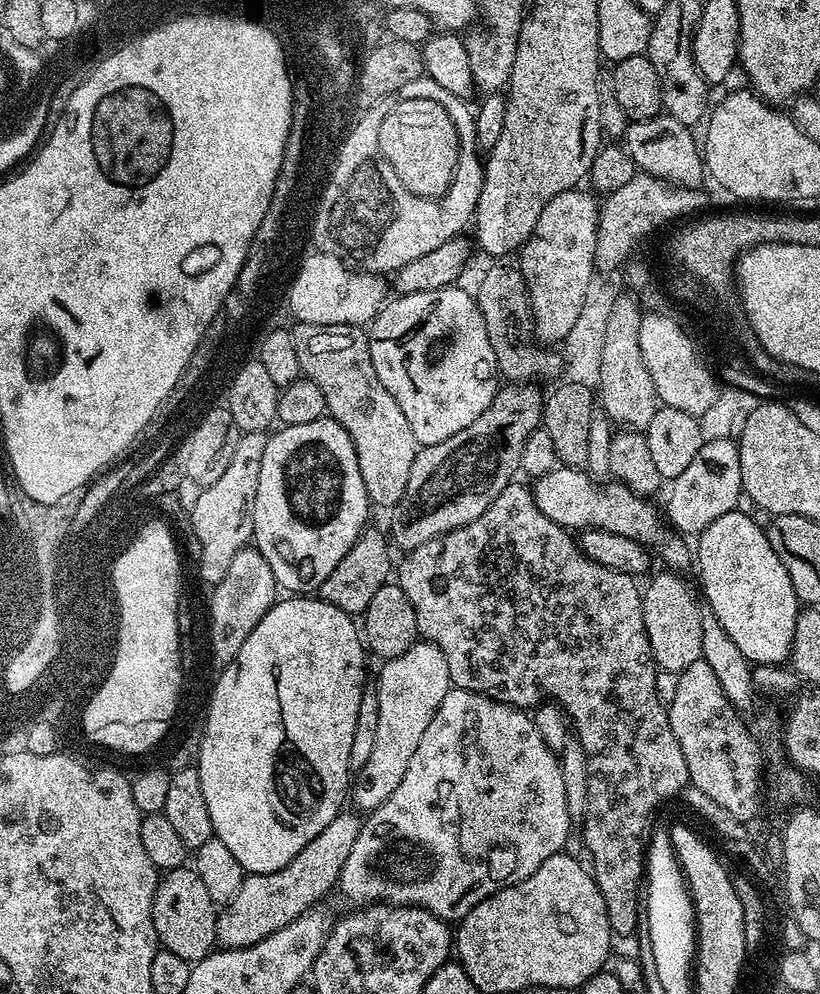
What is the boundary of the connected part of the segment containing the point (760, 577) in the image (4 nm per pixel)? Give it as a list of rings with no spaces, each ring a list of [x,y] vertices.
[[[743,510],[714,518],[695,541],[694,568],[700,571],[707,608],[722,622],[722,630],[730,634],[744,657],[753,665],[783,665],[792,654],[794,626],[802,605],[782,558],[770,546],[767,531]]]

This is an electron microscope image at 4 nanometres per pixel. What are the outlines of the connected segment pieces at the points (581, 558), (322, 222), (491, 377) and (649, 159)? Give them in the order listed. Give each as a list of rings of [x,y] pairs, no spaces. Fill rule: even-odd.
[[[519,482],[508,484],[506,490],[502,490],[502,494],[498,494],[498,498],[494,498],[494,502],[490,502],[490,506],[486,506],[484,513],[478,518],[474,518],[474,522],[470,522],[458,530],[447,532],[438,538],[434,538],[430,542],[426,542],[422,546],[418,546],[413,552],[407,553],[403,558],[405,560],[402,561],[401,564],[399,561],[398,564],[398,576],[400,572],[398,583],[402,590],[406,590],[406,598],[410,598],[410,606],[414,606],[414,618],[418,622],[418,633],[427,643],[436,644],[438,648],[442,650],[442,654],[446,658],[446,666],[450,670],[450,678],[455,687],[465,688],[471,692],[481,692],[482,695],[490,697],[491,700],[497,700],[503,704],[511,704],[513,708],[519,708],[521,710],[535,709],[537,706],[545,703],[545,701],[555,701],[556,704],[563,708],[563,712],[570,721],[571,731],[574,733],[576,739],[580,740],[582,748],[585,750],[586,762],[588,763],[588,801],[586,802],[582,825],[584,825],[584,844],[588,847],[589,858],[592,859],[590,871],[596,880],[598,890],[602,894],[602,902],[606,902],[606,914],[610,918],[610,926],[612,927],[613,933],[615,933],[617,937],[632,936],[639,926],[639,912],[642,909],[642,885],[646,880],[646,853],[650,843],[650,831],[648,832],[648,827],[652,824],[652,815],[655,814],[656,807],[659,806],[660,799],[662,799],[663,796],[679,797],[690,784],[688,771],[686,770],[686,758],[682,758],[682,746],[678,746],[678,738],[674,738],[674,730],[670,726],[667,707],[658,698],[658,690],[656,689],[656,673],[658,669],[656,667],[656,659],[652,657],[650,638],[646,634],[646,626],[644,625],[644,598],[641,585],[636,585],[639,583],[637,583],[633,577],[627,576],[624,572],[619,572],[613,568],[607,568],[604,564],[589,560],[588,557],[584,555],[584,551],[581,550],[577,537],[573,535],[569,529],[558,526],[558,522],[550,522],[550,518],[546,518],[546,514],[542,514],[542,510],[538,510],[538,506],[532,497],[531,487],[529,487],[527,483],[524,485],[519,484]]]
[[[426,74],[416,81],[407,82],[398,93],[400,100],[404,100],[404,96],[432,96],[432,100],[444,100],[444,104],[448,104],[448,112],[452,112],[452,120],[456,120],[456,128],[460,128],[460,136],[464,136],[464,156],[460,156],[460,172],[456,172],[456,184],[452,184],[448,200],[440,200],[440,204],[420,204],[420,200],[412,200],[412,196],[408,196],[404,188],[396,188],[396,176],[392,176],[392,172],[384,172],[384,162],[372,164],[372,152],[376,152],[376,144],[372,144],[372,124],[380,124],[380,116],[384,116],[384,112],[388,112],[388,108],[396,104],[396,95],[392,93],[365,107],[364,117],[357,119],[356,133],[351,135],[351,140],[344,149],[336,177],[324,198],[316,223],[316,238],[328,251],[338,252],[349,260],[359,261],[365,272],[377,274],[395,274],[402,266],[406,266],[406,262],[414,262],[414,258],[422,258],[422,254],[430,254],[430,250],[442,246],[442,242],[450,242],[450,238],[461,235],[465,231],[464,227],[473,223],[484,181],[482,152],[476,142],[476,118],[473,109],[468,109],[469,101],[450,94],[450,90],[438,86],[438,82],[434,82]]]
[[[460,287],[397,295],[396,300],[389,299],[385,303],[367,329],[370,362],[374,362],[378,380],[394,394],[394,402],[402,406],[402,414],[406,414],[406,422],[410,422],[410,430],[414,430],[414,438],[420,446],[446,442],[446,438],[454,438],[458,430],[466,430],[466,426],[494,402],[502,387],[500,367],[494,346],[490,346],[490,337],[486,334],[482,310],[476,304],[475,295]]]
[[[667,114],[651,116],[649,120],[633,120],[622,137],[623,147],[627,148],[637,169],[646,175],[664,180],[680,188],[699,189],[706,180],[706,169],[701,145],[692,137],[693,129],[678,122],[678,118]]]

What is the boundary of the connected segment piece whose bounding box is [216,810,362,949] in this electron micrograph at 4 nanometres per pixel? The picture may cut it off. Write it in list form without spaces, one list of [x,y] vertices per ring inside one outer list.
[[[342,810],[301,852],[282,870],[270,874],[245,875],[238,894],[223,905],[216,917],[216,939],[221,949],[242,948],[261,942],[267,935],[289,926],[302,914],[317,907],[328,891],[337,887],[342,866],[350,858],[350,846],[360,833],[361,817],[355,811]]]

